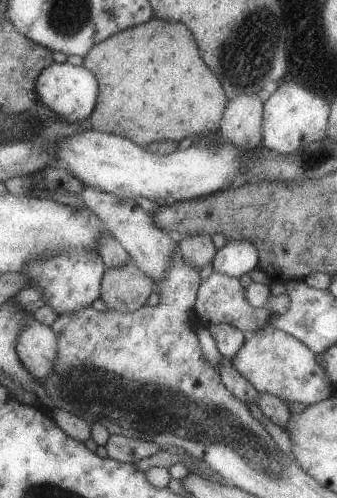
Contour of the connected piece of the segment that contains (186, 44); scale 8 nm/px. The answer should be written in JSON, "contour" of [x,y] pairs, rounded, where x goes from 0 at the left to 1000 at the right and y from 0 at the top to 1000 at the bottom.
{"contour":[[[463,34],[297,86],[252,114],[246,131],[297,155],[297,201],[270,235],[270,255],[294,263],[380,275],[433,297],[454,287],[537,287],[558,275],[650,269],[659,263],[682,199],[656,159],[596,110],[582,66],[552,46]]]}

